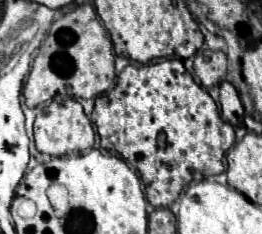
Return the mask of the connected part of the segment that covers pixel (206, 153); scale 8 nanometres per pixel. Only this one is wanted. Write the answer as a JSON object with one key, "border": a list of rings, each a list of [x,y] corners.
{"border":[[[180,58],[162,60],[158,64],[126,66],[118,74],[116,86],[96,98],[90,118],[96,124],[102,148],[122,156],[140,174],[146,186],[146,198],[154,208],[168,208],[192,180],[224,172],[222,156],[234,144],[234,128],[222,120],[208,90],[194,82]]]}

